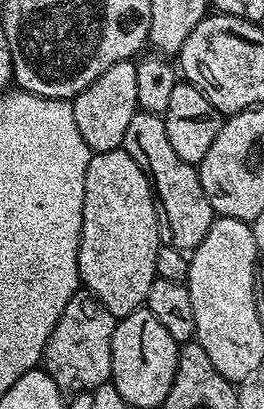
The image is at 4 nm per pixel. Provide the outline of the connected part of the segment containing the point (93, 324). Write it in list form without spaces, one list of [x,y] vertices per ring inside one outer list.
[[[75,294],[64,306],[60,322],[52,330],[46,343],[44,367],[56,382],[59,393],[93,393],[95,388],[107,383],[112,370],[112,334],[116,318],[95,296]]]

